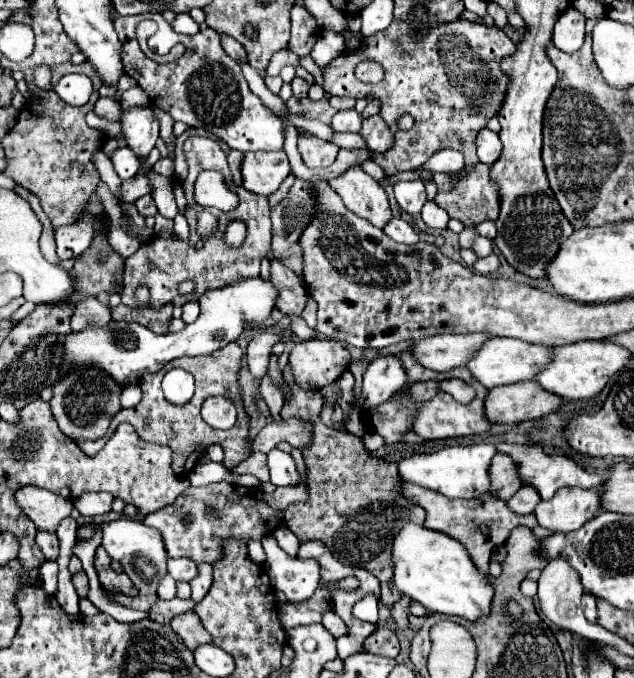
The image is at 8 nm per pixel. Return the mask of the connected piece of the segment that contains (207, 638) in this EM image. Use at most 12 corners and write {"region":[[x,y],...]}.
{"region":[[195,611],[175,615],[171,625],[189,649],[211,643]]}

